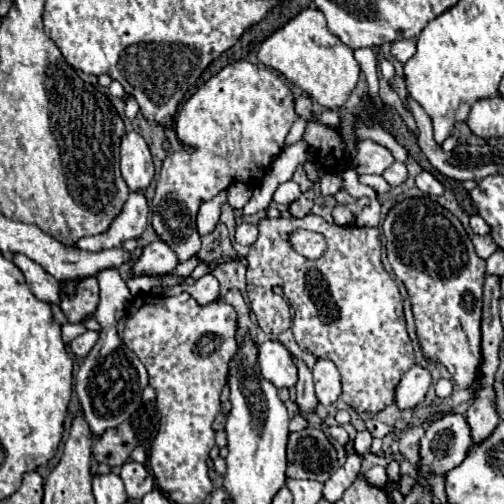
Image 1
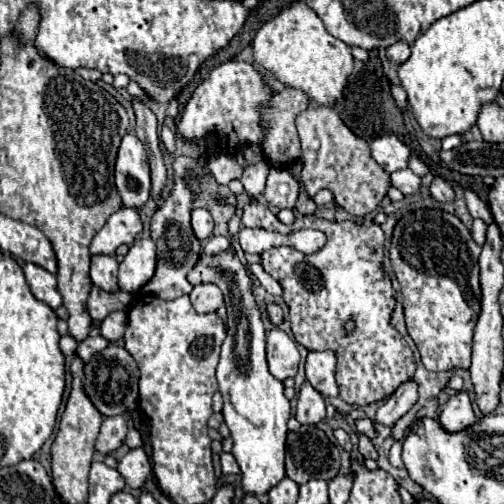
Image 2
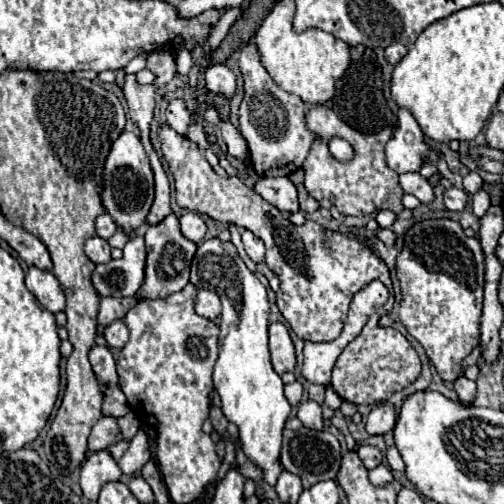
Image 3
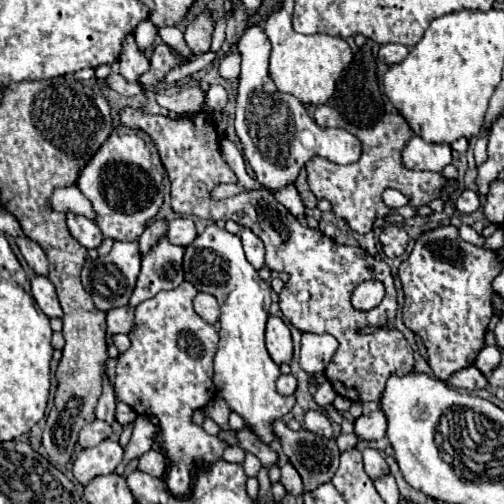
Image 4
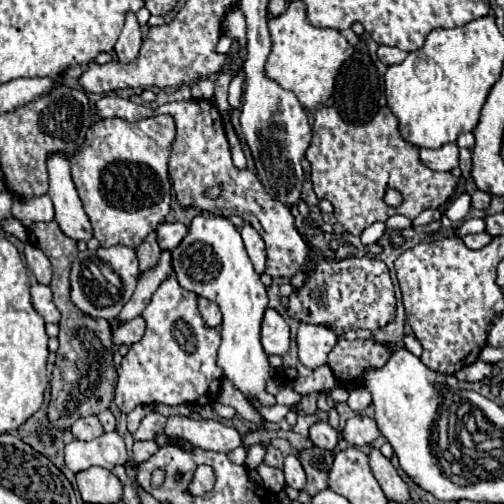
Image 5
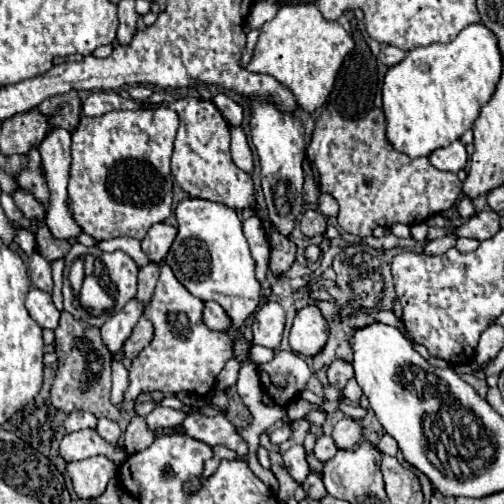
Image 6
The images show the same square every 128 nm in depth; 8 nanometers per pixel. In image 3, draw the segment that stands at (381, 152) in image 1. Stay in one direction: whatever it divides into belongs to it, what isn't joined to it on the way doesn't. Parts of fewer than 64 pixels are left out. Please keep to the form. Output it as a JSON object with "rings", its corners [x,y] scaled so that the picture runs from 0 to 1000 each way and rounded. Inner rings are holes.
{"rings":[[[792,214],[786,230],[790,258],[762,290],[766,325],[790,345],[825,341],[845,313],[865,313],[865,306],[837,278],[837,258],[806,214]]]}

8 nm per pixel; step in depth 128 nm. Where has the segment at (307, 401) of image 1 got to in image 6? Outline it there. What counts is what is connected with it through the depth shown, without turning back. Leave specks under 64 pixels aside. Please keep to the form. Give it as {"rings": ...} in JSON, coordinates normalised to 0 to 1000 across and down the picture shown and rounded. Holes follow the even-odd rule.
{"rings":[[[639,861],[635,869],[627,869],[623,905],[627,905],[631,913],[647,917],[647,913],[655,913],[655,909],[659,909],[667,897],[671,897],[671,889],[667,889],[667,881],[663,881],[659,865],[647,865],[647,861]]]}

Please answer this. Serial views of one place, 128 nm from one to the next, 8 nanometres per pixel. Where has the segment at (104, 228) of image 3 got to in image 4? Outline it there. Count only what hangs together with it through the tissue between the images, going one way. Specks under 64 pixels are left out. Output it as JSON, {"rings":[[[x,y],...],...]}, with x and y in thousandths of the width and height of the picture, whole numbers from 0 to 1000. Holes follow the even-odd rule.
{"rings":[[[151,369],[111,373],[99,389],[99,409],[119,421],[151,421],[155,429],[175,429],[175,437],[190,437],[190,421],[183,405]]]}

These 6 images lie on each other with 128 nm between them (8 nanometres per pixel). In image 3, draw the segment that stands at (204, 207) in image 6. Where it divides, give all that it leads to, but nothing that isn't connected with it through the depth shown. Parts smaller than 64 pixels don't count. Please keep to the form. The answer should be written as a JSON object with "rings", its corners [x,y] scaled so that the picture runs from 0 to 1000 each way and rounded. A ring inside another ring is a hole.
{"rings":[[[433,472],[401,476],[393,484],[393,500],[381,516],[377,560],[385,552],[401,552],[401,567],[421,575],[440,595],[440,639],[437,639],[437,706],[425,726],[425,770],[440,790],[444,825],[464,837],[476,853],[476,893],[488,909],[520,933],[524,956],[536,964],[548,960],[560,921],[556,921],[556,889],[560,889],[560,853],[563,829],[575,817],[575,802],[560,786],[560,794],[536,794],[536,698],[532,698],[532,587],[528,571],[516,556],[488,532],[480,512],[472,508],[460,480],[437,480]],[[504,734],[520,734],[512,754],[504,754]],[[536,813],[552,833],[536,833]]]}

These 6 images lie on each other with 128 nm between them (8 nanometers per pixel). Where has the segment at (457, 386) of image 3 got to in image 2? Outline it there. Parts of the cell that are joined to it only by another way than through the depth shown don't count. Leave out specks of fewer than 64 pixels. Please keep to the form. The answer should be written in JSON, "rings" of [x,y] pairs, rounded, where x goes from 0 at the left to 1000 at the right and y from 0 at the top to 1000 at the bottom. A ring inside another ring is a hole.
{"rings":[[[909,778],[889,794],[873,821],[873,841],[881,841],[885,857],[913,857],[913,849],[929,849],[929,841],[944,841],[944,825],[937,813],[937,798],[929,782]]]}

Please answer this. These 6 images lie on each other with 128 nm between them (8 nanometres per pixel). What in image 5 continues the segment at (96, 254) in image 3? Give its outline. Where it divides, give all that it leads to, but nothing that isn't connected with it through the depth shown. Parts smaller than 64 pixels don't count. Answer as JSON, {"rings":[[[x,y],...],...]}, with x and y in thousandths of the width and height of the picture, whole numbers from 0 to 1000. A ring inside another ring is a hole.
{"rings":[[[107,306],[95,317],[95,345],[99,345],[95,389],[107,401],[111,440],[119,444],[119,456],[143,476],[175,480],[187,460],[163,413],[147,361],[139,353],[139,321],[123,306]]]}

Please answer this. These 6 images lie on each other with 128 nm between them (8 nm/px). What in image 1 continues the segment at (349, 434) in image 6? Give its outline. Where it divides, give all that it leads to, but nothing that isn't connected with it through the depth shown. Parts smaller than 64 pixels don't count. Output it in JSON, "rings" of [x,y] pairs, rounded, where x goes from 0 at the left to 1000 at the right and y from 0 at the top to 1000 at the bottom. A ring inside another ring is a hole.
{"rings":[[[821,722],[798,746],[798,754],[794,754],[790,770],[786,770],[786,802],[790,802],[790,810],[794,813],[825,810],[841,794],[849,770],[853,770],[853,758],[857,758],[857,742],[849,738],[849,730]]]}

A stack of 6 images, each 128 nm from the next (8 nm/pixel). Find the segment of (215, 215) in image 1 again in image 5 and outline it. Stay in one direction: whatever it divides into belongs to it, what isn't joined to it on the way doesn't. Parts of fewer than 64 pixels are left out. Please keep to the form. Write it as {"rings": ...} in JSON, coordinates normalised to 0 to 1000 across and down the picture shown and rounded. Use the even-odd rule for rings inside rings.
{"rings":[[[321,440],[313,452],[313,484],[321,496],[341,496],[349,492],[349,484],[357,484],[357,476],[373,464],[373,452],[361,440]]]}

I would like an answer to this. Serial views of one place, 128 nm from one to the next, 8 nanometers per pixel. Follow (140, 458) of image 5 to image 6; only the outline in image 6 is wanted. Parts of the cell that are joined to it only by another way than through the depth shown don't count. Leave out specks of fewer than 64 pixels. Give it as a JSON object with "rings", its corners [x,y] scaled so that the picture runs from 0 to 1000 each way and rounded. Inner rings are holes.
{"rings":[[[266,825],[246,857],[246,869],[250,869],[246,889],[254,901],[262,901],[262,897],[282,897],[286,889],[294,889],[294,881],[302,881],[306,873],[306,861],[290,849],[286,829]]]}

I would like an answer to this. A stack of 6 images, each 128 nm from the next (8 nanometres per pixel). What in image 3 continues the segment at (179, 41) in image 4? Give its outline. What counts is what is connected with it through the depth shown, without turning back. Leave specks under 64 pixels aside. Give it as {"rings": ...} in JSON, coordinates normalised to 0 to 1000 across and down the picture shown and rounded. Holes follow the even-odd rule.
{"rings":[[[425,127],[409,135],[409,175],[421,187],[440,187],[444,194],[468,190],[468,147],[448,127]]]}

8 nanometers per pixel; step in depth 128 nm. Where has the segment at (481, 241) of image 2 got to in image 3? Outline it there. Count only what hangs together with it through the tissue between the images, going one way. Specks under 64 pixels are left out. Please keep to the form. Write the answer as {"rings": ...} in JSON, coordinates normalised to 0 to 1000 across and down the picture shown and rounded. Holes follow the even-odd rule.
{"rings":[[[952,377],[948,385],[940,385],[937,417],[940,417],[940,429],[944,429],[948,437],[968,421],[968,413],[972,413],[972,389],[968,389],[960,377]]]}

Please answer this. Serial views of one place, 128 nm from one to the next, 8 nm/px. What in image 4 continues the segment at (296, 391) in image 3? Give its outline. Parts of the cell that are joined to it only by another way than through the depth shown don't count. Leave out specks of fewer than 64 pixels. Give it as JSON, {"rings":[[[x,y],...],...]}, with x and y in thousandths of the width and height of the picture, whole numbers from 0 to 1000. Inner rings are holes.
{"rings":[[[571,742],[571,746],[556,746],[552,758],[548,758],[548,770],[552,770],[556,782],[563,782],[563,786],[579,786],[579,782],[587,782],[587,774],[591,774],[591,758],[587,758],[587,750],[583,750],[579,742]]]}

